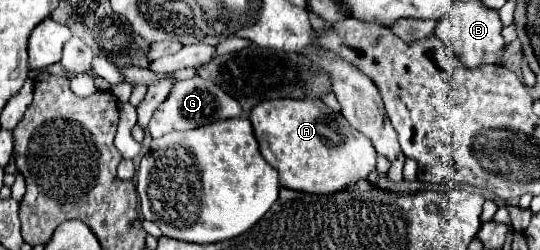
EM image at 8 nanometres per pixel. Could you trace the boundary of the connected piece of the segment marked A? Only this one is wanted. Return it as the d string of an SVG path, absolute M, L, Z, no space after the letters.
M319 98L263 100L253 106L249 120L263 158L279 172L281 186L309 194L333 194L375 170L377 152L369 138L353 130Z

